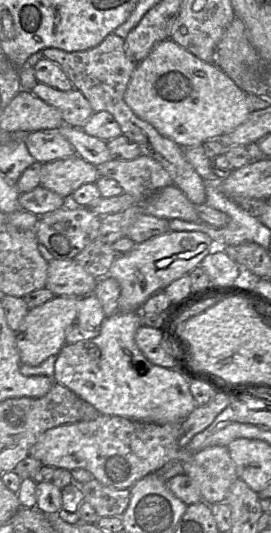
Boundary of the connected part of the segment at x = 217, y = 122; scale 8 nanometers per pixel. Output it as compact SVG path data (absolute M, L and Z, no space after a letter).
M173 40L158 43L149 55L137 64L125 92L125 102L140 119L153 125L162 135L183 149L202 145L230 133L242 125L252 112L247 93L213 63L207 63Z

